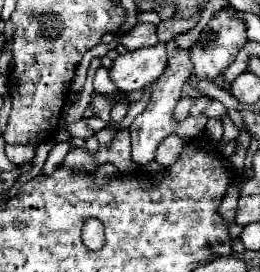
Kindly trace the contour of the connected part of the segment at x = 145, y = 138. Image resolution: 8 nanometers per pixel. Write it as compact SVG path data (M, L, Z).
M167 42L167 56L169 56L169 66L165 68L163 76L151 86L151 98L149 98L149 104L147 104L145 112L141 116L137 116L131 124L131 128L129 128L131 146L133 146L133 160L139 166L145 166L155 158L155 150L165 136L185 132L185 140L189 140L189 138L195 138L197 134L201 134L205 130L205 124L207 124L207 118L203 118L203 116L187 118L185 122L179 122L179 124L173 120L173 108L181 98L183 84L193 74L193 64L191 64L191 58L189 58L189 50L179 48L177 42Z

